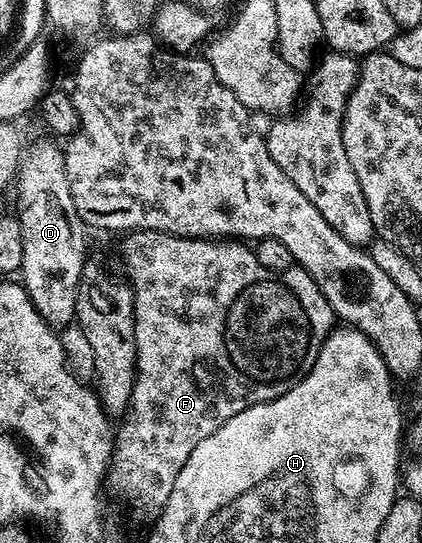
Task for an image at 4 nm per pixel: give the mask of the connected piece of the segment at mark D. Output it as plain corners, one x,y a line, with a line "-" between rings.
49,141
35,144
30,151
28,148
18,168
16,187
17,218
23,234
21,283
45,322
60,327
76,316
78,283
87,258
87,229
71,197
64,150

